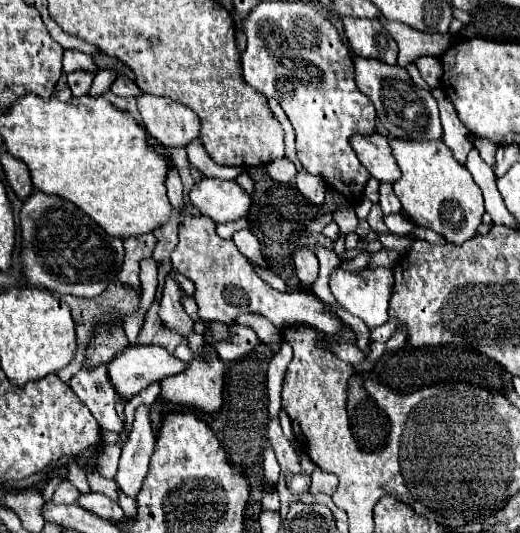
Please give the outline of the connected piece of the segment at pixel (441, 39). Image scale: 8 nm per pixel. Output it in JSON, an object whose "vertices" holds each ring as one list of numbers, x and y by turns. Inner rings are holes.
{"vertices":[[381,18,381,24,391,32,399,46,399,66,407,66,407,62,417,60,423,54,443,54,449,48,451,36,449,34,427,34,413,30,411,26,389,22]]}

